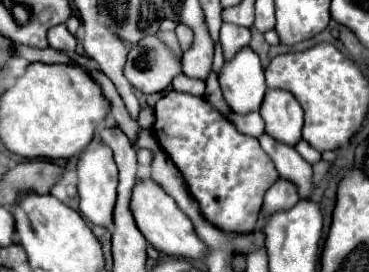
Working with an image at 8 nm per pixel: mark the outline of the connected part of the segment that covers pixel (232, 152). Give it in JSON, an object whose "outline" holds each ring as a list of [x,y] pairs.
{"outline":[[[170,91],[156,103],[154,111],[156,111],[156,123],[152,129],[160,141],[160,147],[164,147],[168,157],[184,175],[192,197],[200,203],[202,215],[212,225],[224,231],[250,233],[256,225],[256,217],[262,207],[264,193],[278,179],[278,171],[272,159],[268,159],[268,155],[262,151],[258,139],[240,133],[208,99],[202,99],[190,93]]]}

